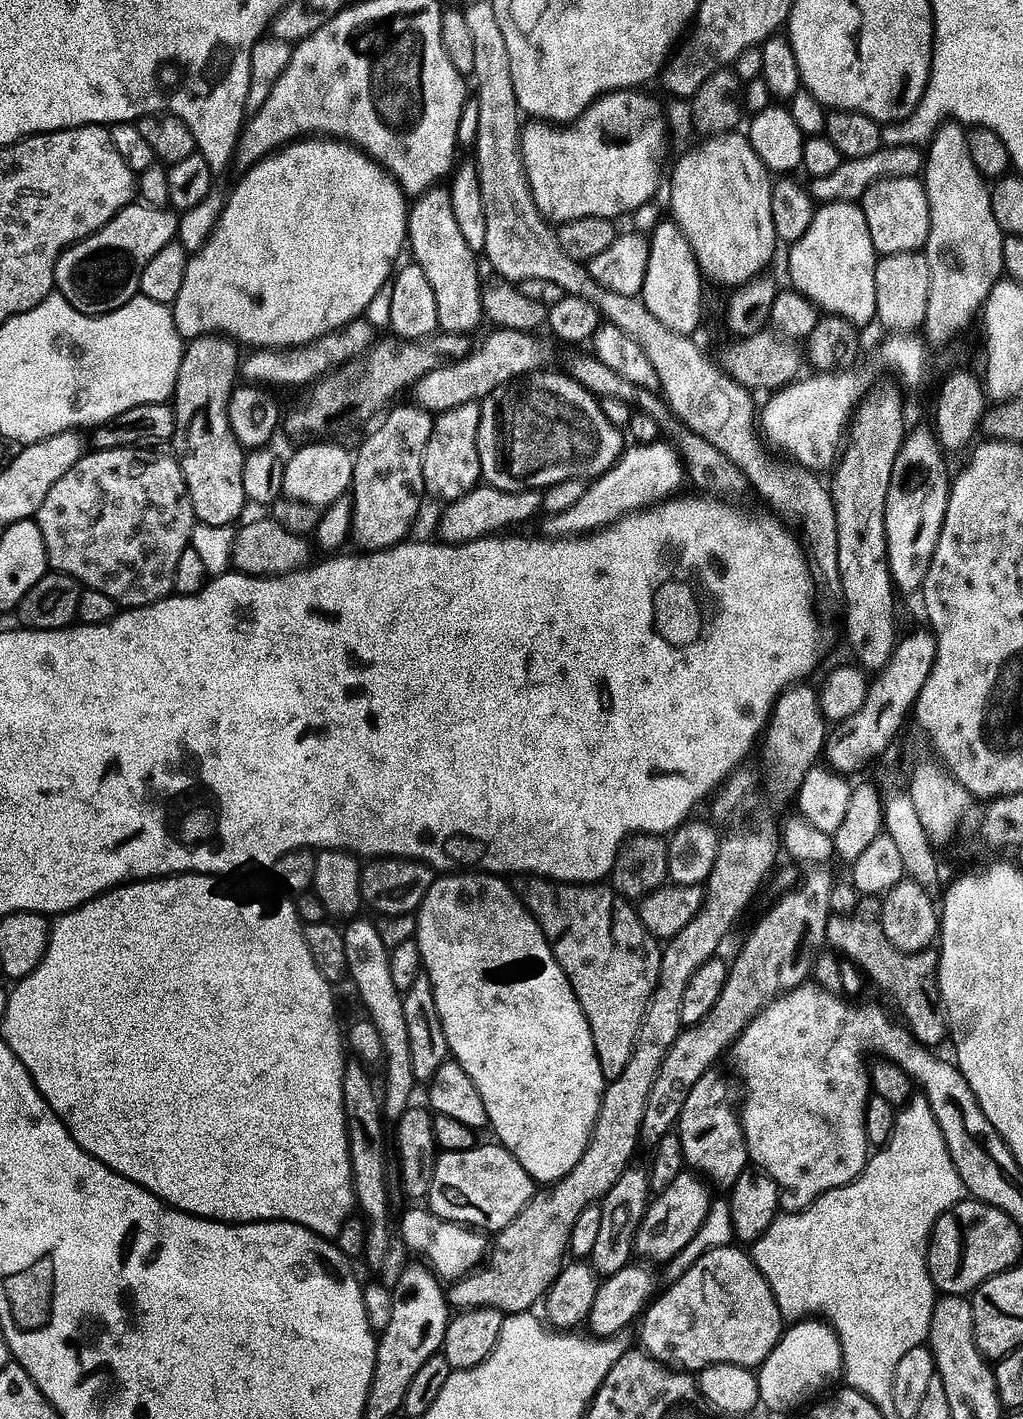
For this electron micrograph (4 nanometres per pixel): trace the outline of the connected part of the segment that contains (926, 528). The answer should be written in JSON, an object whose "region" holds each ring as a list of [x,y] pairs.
{"region":[[[927,428],[911,431],[895,459],[893,492],[887,495],[886,534],[892,581],[901,595],[921,591],[941,538],[952,481],[944,458],[936,434]]]}

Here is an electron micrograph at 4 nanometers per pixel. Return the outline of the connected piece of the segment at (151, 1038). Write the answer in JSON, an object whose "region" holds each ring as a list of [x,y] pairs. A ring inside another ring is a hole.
{"region":[[[181,874],[169,876],[162,880],[145,880],[134,884],[125,884],[104,893],[93,900],[90,906],[85,906],[75,912],[65,912],[51,921],[48,949],[40,965],[30,973],[25,980],[19,981],[11,989],[8,1005],[6,1006],[6,1022],[2,1026],[2,1039],[14,1050],[14,1054],[26,1066],[30,1078],[38,1086],[42,1098],[58,1114],[61,1122],[68,1127],[74,1142],[86,1150],[98,1162],[114,1170],[122,1178],[142,1186],[150,1194],[154,1194],[164,1201],[169,1208],[177,1208],[191,1216],[200,1216],[203,1220],[218,1220],[222,1224],[261,1224],[263,1220],[289,1220],[291,1224],[300,1224],[314,1234],[325,1238],[336,1238],[344,1228],[344,1223],[351,1218],[356,1207],[356,1186],[352,1178],[352,1158],[350,1142],[348,1141],[348,1115],[344,1109],[344,1050],[346,1044],[340,1041],[340,1020],[336,1017],[336,996],[334,985],[326,978],[322,978],[322,970],[314,966],[314,957],[310,954],[310,946],[306,946],[304,937],[305,925],[300,919],[295,903],[288,898],[271,900],[268,896],[251,896],[248,892],[235,892],[227,888],[227,883],[221,882],[214,876],[197,876],[195,874]]]}

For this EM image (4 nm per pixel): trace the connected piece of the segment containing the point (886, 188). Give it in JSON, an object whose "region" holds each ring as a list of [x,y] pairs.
{"region":[[[898,178],[878,182],[866,190],[862,207],[877,257],[925,251],[927,238],[930,237],[930,202],[919,179]]]}

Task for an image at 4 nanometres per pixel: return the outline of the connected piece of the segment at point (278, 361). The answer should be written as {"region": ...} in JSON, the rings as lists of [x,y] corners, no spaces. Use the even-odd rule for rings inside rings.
{"region":[[[361,318],[352,321],[337,332],[315,340],[312,344],[303,344],[300,348],[253,351],[243,357],[242,376],[245,381],[253,382],[258,386],[270,386],[268,384],[282,384],[286,388],[298,388],[302,384],[311,386],[316,381],[329,376],[335,368],[341,368],[343,364],[364,356],[374,347],[377,340],[377,329],[372,327],[367,319]]]}

